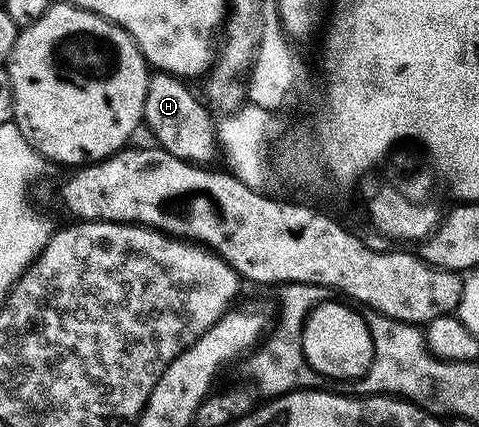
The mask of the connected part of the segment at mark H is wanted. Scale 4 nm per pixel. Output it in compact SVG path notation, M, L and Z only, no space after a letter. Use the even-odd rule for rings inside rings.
M167 74L149 75L144 90L143 127L152 131L152 136L159 147L170 154L188 161L190 164L208 166L218 156L214 120L208 117L208 110L203 99L196 100L189 85L178 76Z

